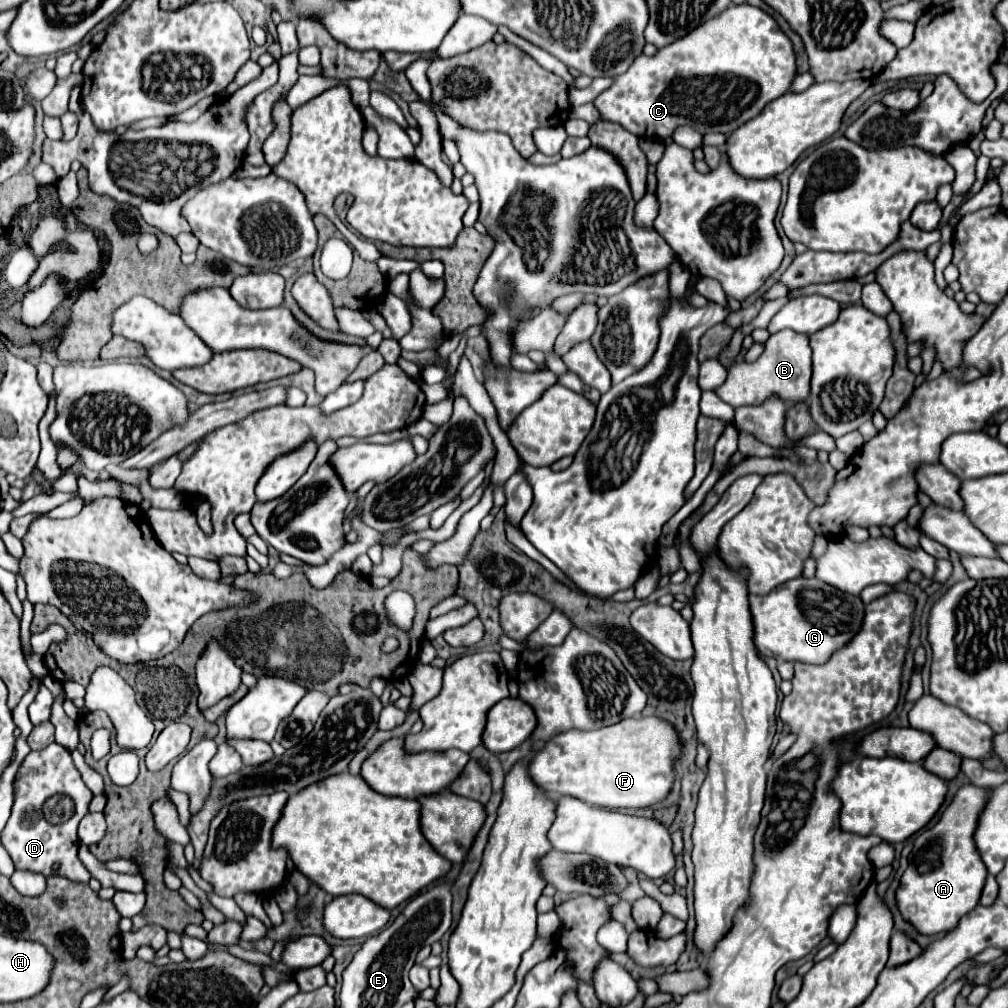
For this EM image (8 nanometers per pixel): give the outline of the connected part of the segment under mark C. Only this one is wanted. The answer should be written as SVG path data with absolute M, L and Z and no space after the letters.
M740 4L730 6L684 38L660 48L654 56L640 54L624 74L616 76L614 84L604 90L594 104L604 120L618 122L628 132L642 138L670 138L674 128L680 124L692 126L700 134L730 134L744 122L756 118L766 104L786 94L796 78L796 70L796 52L790 38L776 26L776 20L756 6Z

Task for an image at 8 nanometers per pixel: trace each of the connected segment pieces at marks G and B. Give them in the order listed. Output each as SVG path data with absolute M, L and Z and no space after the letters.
M796 578L790 582L784 582L776 590L772 590L766 596L750 596L750 612L754 620L754 640L760 656L774 658L778 662L804 662L804 664L822 664L828 662L828 658L840 650L840 646L846 646L858 632L864 622L864 602L860 596L846 594L842 590L836 590L834 586L826 586L824 582L816 578Z
M780 330L776 334L772 334L768 340L766 340L766 348L762 352L762 356L752 362L752 364L734 364L728 372L728 378L726 382L716 388L716 394L728 402L730 406L738 408L738 406L750 406L750 404L760 404L764 402L770 394L778 394L784 402L798 402L798 400L806 400L808 394L810 394L810 374L812 374L812 350L810 350L810 342L808 342L810 336L804 336L804 334L796 334L794 330Z

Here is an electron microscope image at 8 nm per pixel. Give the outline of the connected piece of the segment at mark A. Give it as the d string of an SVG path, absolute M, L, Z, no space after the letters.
M962 786L952 804L944 810L940 822L922 830L914 840L910 866L900 878L896 890L896 906L902 918L922 936L936 936L954 930L960 918L972 912L980 900L988 872L976 852L972 834L986 800L988 794L984 788Z

